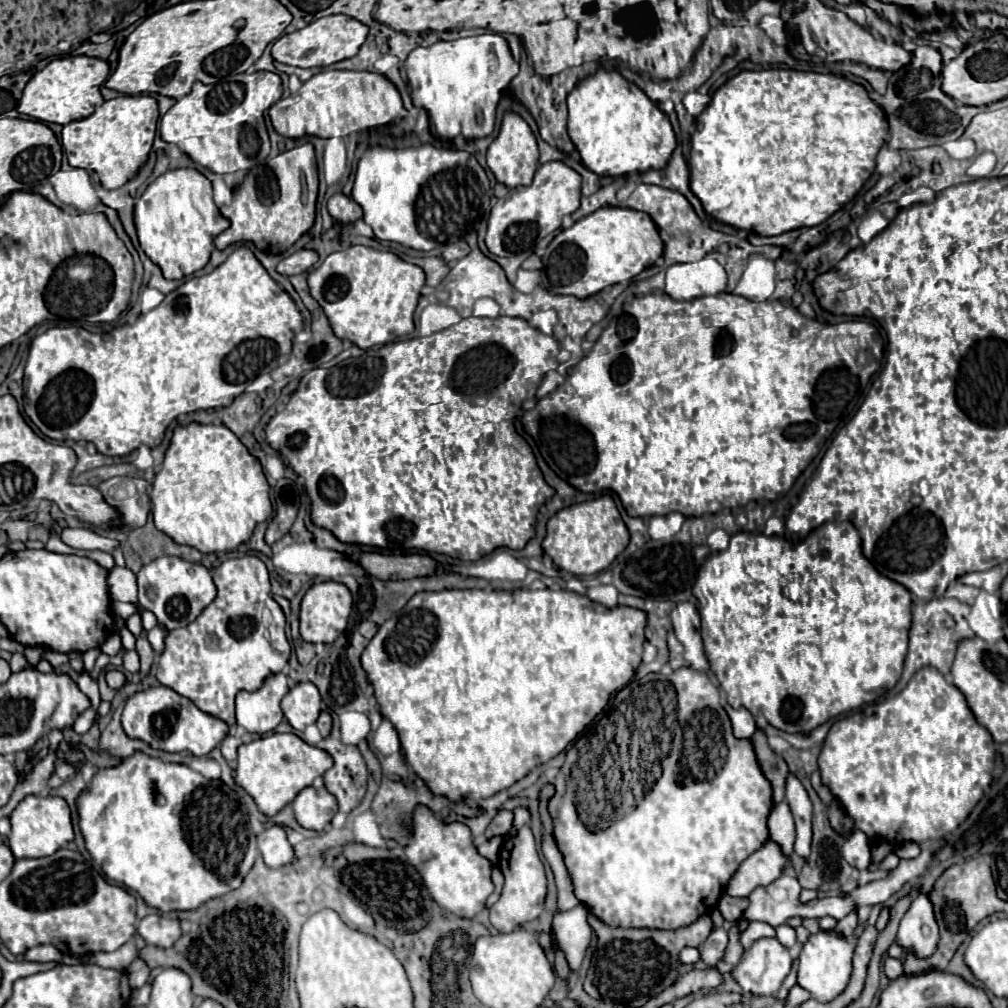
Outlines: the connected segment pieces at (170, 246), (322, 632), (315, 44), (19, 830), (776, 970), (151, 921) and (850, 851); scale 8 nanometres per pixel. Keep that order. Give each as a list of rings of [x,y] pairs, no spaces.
[[[174,169],[152,181],[134,205],[134,223],[138,229],[142,251],[162,269],[162,275],[166,279],[182,279],[200,271],[210,259],[214,239],[230,225],[212,201],[212,183],[196,169]]]
[[[326,581],[312,585],[300,603],[300,635],[308,643],[334,643],[346,629],[352,611],[352,595],[342,583]]]
[[[330,15],[322,17],[314,23],[308,23],[304,29],[282,35],[272,45],[272,57],[278,63],[294,65],[294,67],[328,67],[332,63],[350,59],[358,53],[360,45],[366,41],[368,27],[348,15]]]
[[[54,795],[24,797],[18,803],[18,807],[14,809],[14,813],[10,815],[10,823],[12,823],[12,833],[8,837],[8,847],[16,859],[48,857],[52,853],[56,853],[58,849],[66,847],[70,841],[74,841],[72,811],[62,797],[54,797]]]
[[[764,937],[744,951],[732,969],[732,977],[746,995],[776,996],[790,969],[790,951],[776,937]]]
[[[148,915],[138,923],[138,933],[148,945],[166,949],[180,939],[180,923],[164,915]]]
[[[852,831],[842,847],[844,859],[856,869],[868,869],[872,863],[872,845],[870,839],[862,831]]]

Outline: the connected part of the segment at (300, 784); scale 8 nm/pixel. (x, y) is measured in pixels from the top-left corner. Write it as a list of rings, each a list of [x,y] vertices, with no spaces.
[[[270,733],[248,745],[240,745],[236,783],[256,801],[264,815],[272,817],[292,803],[306,785],[310,787],[316,777],[322,777],[332,763],[326,751],[304,743],[294,733]]]

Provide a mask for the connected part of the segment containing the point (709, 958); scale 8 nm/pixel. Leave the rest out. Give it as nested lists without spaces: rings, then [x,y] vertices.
[[[712,929],[710,937],[702,945],[702,961],[708,965],[716,965],[718,959],[724,955],[728,943],[728,935],[724,929]]]

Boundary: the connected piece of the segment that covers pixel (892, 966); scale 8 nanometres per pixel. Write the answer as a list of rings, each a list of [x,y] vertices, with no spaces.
[[[888,957],[888,959],[884,961],[884,973],[888,975],[888,979],[898,979],[898,977],[902,977],[902,975],[904,975],[902,961]]]

